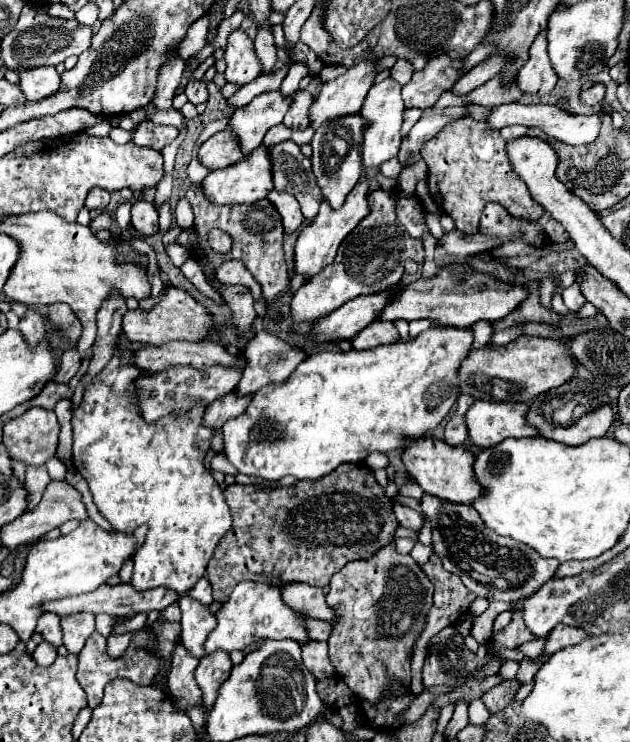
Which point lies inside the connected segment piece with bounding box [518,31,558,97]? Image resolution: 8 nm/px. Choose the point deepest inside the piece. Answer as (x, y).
(537, 79)

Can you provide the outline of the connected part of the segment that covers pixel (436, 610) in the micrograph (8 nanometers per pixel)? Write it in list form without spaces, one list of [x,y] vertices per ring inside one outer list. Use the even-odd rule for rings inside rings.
[[[432,553],[430,561],[422,567],[422,571],[428,575],[428,579],[432,581],[434,585],[434,607],[430,609],[430,615],[428,615],[428,621],[426,621],[426,631],[422,631],[420,639],[418,639],[418,645],[414,647],[414,655],[412,655],[412,691],[418,695],[424,687],[422,687],[422,677],[420,677],[420,671],[422,671],[422,665],[424,665],[424,659],[428,655],[428,641],[438,635],[444,627],[448,625],[454,625],[460,621],[460,617],[468,611],[468,603],[474,599],[474,595],[470,595],[466,591],[466,587],[462,587],[462,581],[458,579],[458,575],[450,575],[444,567],[442,567],[442,561],[438,561],[438,555]]]

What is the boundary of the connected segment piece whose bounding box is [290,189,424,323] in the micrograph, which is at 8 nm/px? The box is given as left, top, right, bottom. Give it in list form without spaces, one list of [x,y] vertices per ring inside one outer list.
[[[376,189],[368,197],[370,213],[356,225],[356,229],[342,241],[338,255],[330,267],[308,279],[292,297],[290,321],[292,323],[312,323],[334,309],[342,307],[346,301],[360,295],[378,295],[394,287],[404,275],[404,261],[412,259],[416,263],[424,261],[424,247],[420,239],[410,239],[406,229],[398,223],[394,215],[394,199],[388,191]]]

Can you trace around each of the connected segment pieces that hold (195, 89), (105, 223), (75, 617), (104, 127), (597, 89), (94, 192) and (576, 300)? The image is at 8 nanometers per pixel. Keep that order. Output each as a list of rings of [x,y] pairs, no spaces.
[[[192,79],[192,81],[188,81],[188,85],[186,85],[186,97],[188,97],[188,101],[190,103],[194,103],[194,105],[198,105],[198,103],[204,103],[206,99],[208,99],[208,91],[206,91],[206,83],[204,81],[196,81],[196,79]]]
[[[102,213],[102,215],[98,215],[94,221],[90,221],[92,233],[98,233],[100,229],[110,229],[110,227],[112,227],[112,219],[110,219],[108,213]]]
[[[72,613],[62,617],[62,631],[64,631],[64,645],[70,653],[78,655],[78,651],[84,647],[84,641],[94,631],[94,615],[92,613]]]
[[[104,117],[98,125],[94,125],[94,127],[86,129],[86,133],[90,133],[90,135],[98,135],[98,137],[104,137],[104,135],[108,135],[108,133],[110,133],[110,129],[112,129],[110,117]]]
[[[594,83],[590,89],[582,91],[580,97],[582,97],[582,101],[586,105],[596,105],[596,103],[600,103],[604,99],[604,93],[606,93],[606,87],[602,83]]]
[[[90,189],[88,197],[86,197],[86,209],[92,211],[92,209],[106,209],[110,203],[110,193],[108,191],[102,191],[102,189]]]
[[[582,273],[578,275],[578,279],[576,279],[576,283],[574,285],[570,285],[568,289],[564,289],[562,291],[562,299],[564,299],[564,305],[570,309],[570,311],[578,311],[580,307],[582,307],[582,303],[586,301],[584,299],[584,295],[580,293],[580,283],[582,283]]]

